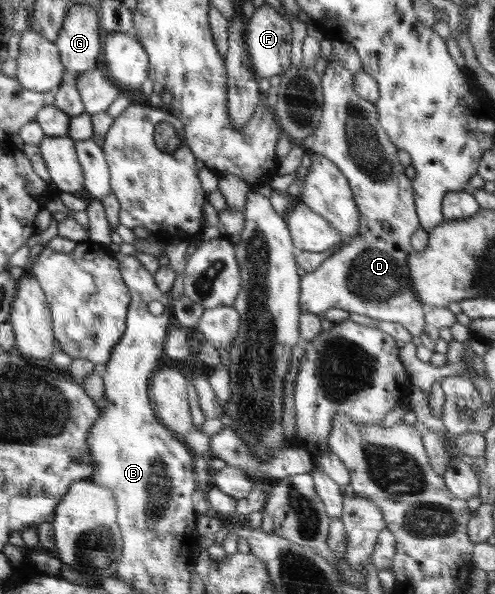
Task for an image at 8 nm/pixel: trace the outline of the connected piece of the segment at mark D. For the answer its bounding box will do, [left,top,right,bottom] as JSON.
[300,55,428,336]

